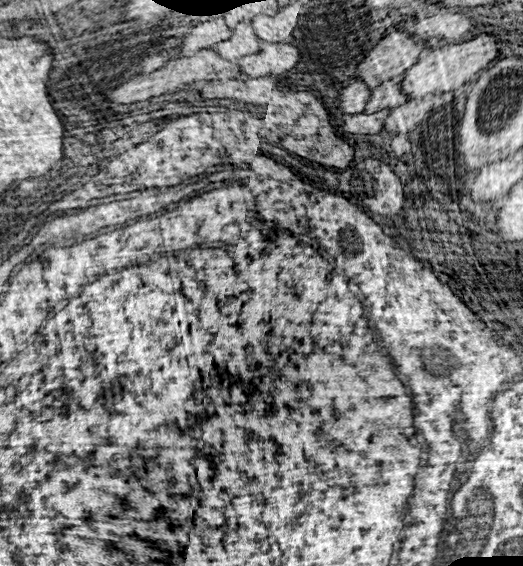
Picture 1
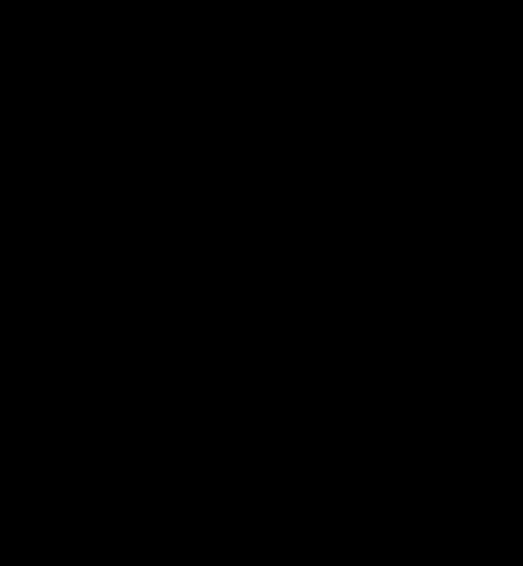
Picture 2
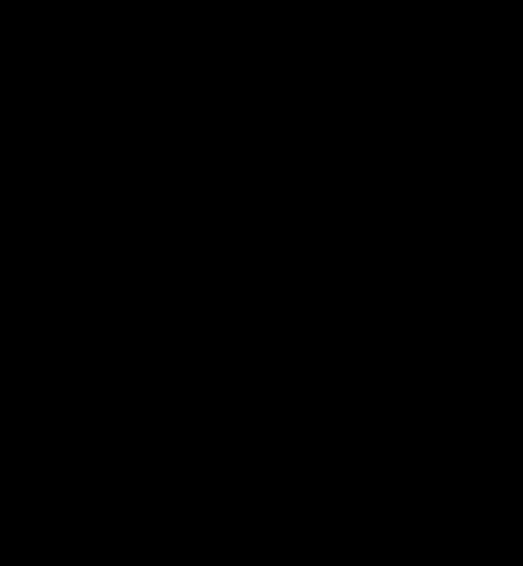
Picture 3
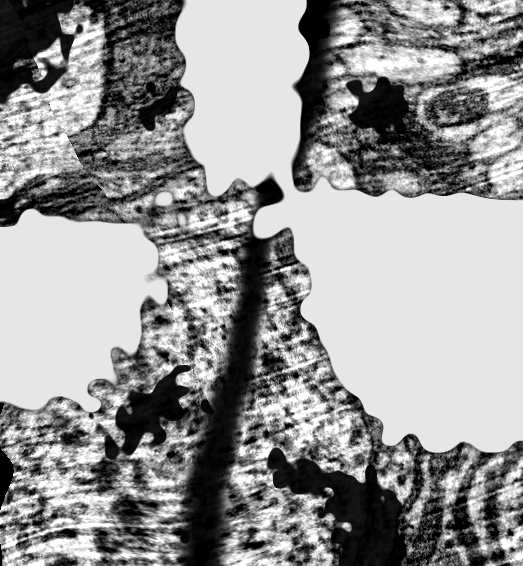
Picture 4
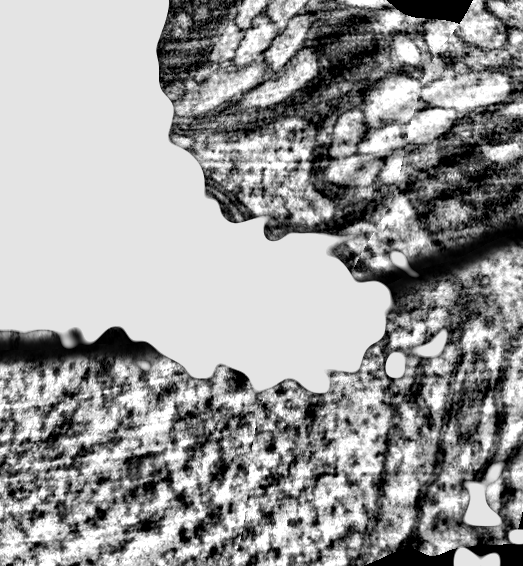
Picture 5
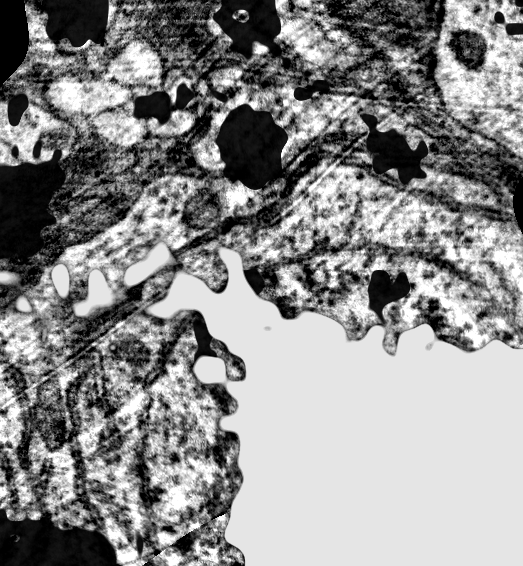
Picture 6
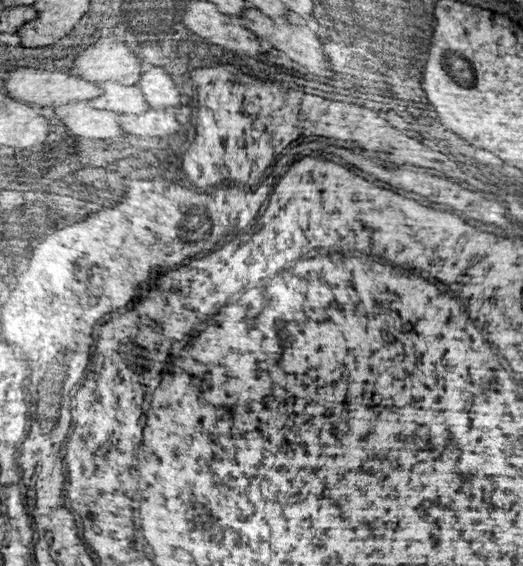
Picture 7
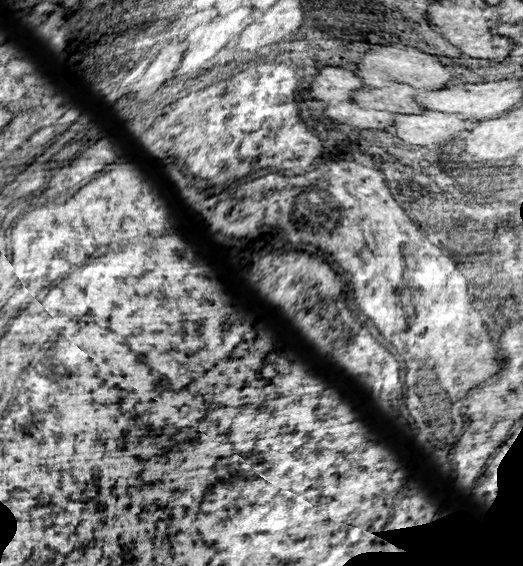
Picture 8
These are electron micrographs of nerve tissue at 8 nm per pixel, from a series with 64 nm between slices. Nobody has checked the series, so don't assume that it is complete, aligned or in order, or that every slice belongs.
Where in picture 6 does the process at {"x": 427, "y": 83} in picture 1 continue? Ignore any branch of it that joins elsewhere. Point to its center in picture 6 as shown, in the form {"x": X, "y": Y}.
{"x": 75, "y": 94}

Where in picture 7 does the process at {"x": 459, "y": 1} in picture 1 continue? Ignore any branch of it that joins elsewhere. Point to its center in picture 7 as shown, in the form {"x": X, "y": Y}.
{"x": 60, "y": 6}

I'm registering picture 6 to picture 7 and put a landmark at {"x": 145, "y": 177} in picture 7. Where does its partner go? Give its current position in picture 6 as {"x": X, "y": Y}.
{"x": 155, "y": 174}

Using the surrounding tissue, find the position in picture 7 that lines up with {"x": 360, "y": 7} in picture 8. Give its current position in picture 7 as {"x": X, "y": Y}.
{"x": 131, "y": 6}

